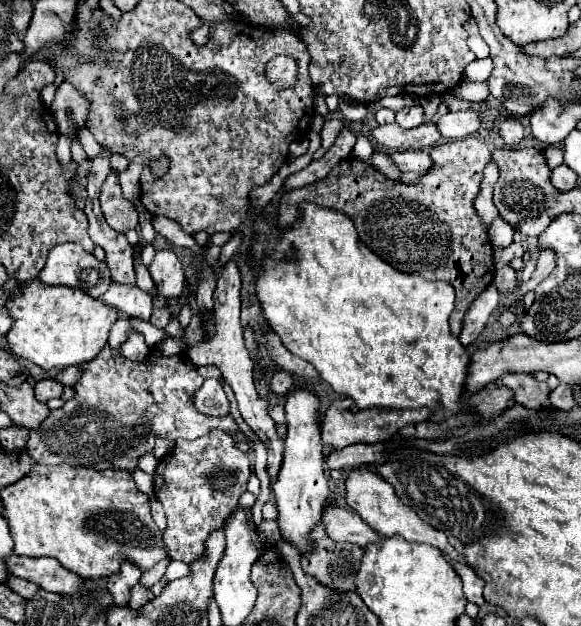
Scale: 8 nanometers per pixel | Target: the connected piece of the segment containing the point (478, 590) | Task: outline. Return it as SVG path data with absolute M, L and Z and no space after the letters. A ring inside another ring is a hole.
M453 561L453 567L455 567L457 575L459 575L461 581L463 581L463 591L465 591L467 601L473 601L473 603L477 603L477 605L483 605L483 603L485 603L485 599L483 599L485 581L483 581L479 575L475 575L475 571L473 571L469 565L465 565L465 563Z

